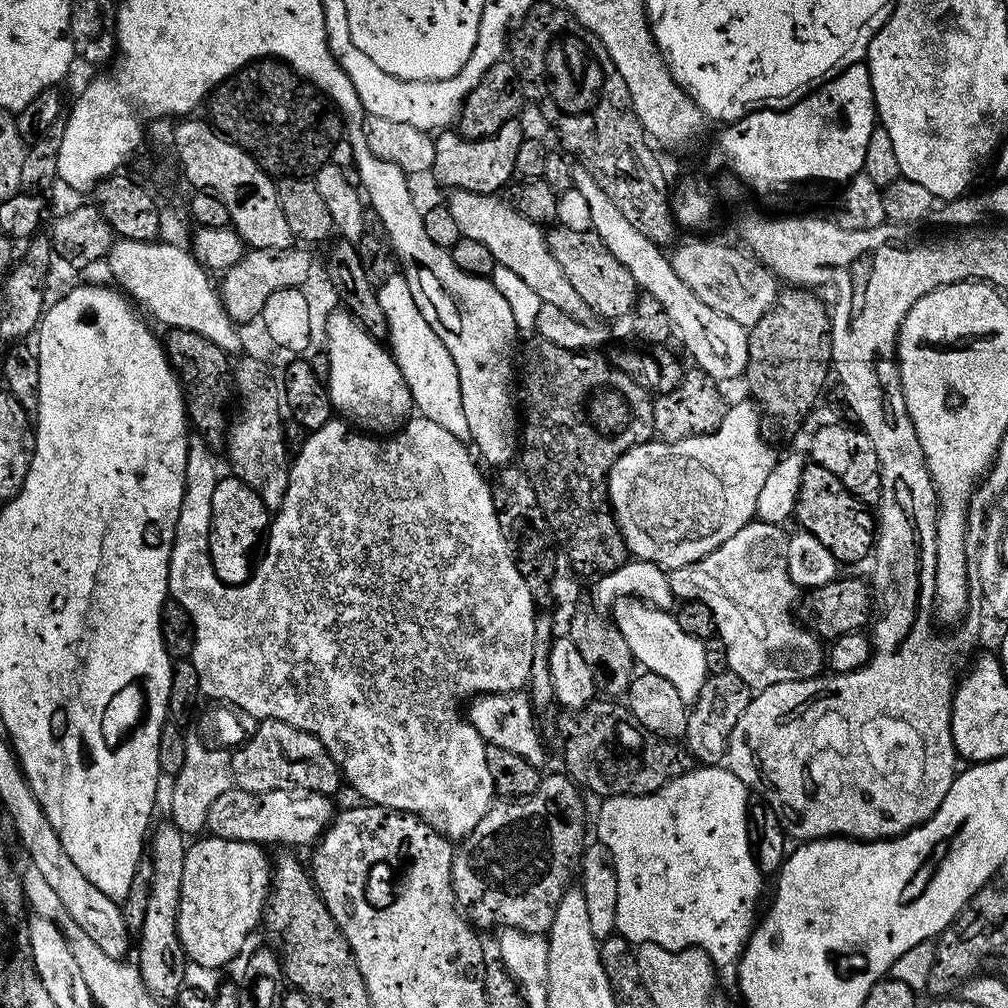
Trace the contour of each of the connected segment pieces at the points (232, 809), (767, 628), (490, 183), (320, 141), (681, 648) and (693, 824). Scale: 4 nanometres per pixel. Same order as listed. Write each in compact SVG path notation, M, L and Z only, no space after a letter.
M238 787L227 788L210 806L207 831L227 840L254 842L261 846L315 845L334 819L333 801L317 792L303 790L270 790L269 792L247 792Z
M753 520L698 562L669 571L668 581L675 599L700 601L710 610L717 639L725 648L728 669L750 690L752 676L760 672L760 660L766 660L764 652L784 650L780 636L788 636L788 640L804 636L804 652L796 652L792 668L800 668L808 660L808 640L818 639L815 633L792 620L800 590L788 576L789 535L783 530L779 524Z
M519 119L506 122L502 130L481 140L468 140L456 130L441 131L435 137L436 145L434 146L434 162L430 169L431 175L436 175L437 182L445 184L445 189L448 190L499 193L501 191L499 188L513 179L518 150L526 138L526 132L520 123Z
M261 58L239 68L208 93L207 104L207 119L211 127L221 136L225 136L231 144L236 144L243 152L250 154L256 165L273 177L312 174L317 168L331 161L332 144L338 138L337 113L313 84L309 84L294 69L275 58Z
M626 596L615 599L612 608L612 622L620 635L626 640L635 661L647 672L666 678L678 690L685 702L693 702L702 690L707 677L707 645L692 635L686 634L678 625L676 617L667 609L655 608L636 597Z
M703 765L692 771L686 770L682 775L674 777L670 782L663 784L659 790L648 795L640 796L609 796L605 797L597 814L594 828L597 843L608 851L612 865L615 868L615 877L618 878L618 901L615 906L616 932L628 943L634 946L656 944L660 948L678 952L688 947L700 948L712 960L715 967L731 967L744 951L747 939L751 936L756 913L754 904L760 892L762 874L757 870L753 856L749 852L747 813L749 809L750 793L740 778L726 766Z

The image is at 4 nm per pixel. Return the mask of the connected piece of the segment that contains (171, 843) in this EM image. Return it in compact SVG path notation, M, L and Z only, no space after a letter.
M164 822L157 828L155 825L150 836L154 878L150 882L150 902L146 905L146 922L142 922L142 930L138 934L140 940L138 967L146 990L159 1002L175 1000L180 989L184 987L183 972L186 957L178 938L178 910L182 894L182 862L185 847L185 837L171 822Z

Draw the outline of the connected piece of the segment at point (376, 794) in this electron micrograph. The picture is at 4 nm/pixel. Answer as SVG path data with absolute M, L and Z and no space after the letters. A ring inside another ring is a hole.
M332 418L332 419L329 419L329 421L328 421L328 423L326 423L326 424L324 424L324 425L322 425L322 426L321 426L321 428L318 428L318 429L315 429L315 430L312 430L312 431L309 431L309 432L308 432L308 433L307 433L307 436L308 436L308 441L306 441L306 442L305 442L305 444L304 444L304 445L302 445L302 446L301 446L301 448L300 448L300 453L298 453L298 454L297 454L297 456L296 456L296 453L295 453L295 456L294 456L294 459L293 459L293 460L292 460L292 461L291 461L291 464L290 464L290 467L289 467L289 470L288 470L288 485L287 485L287 486L286 486L286 494L285 494L285 496L284 496L284 497L283 497L283 498L282 498L282 502L281 502L281 506L280 506L280 508L277 508L277 509L276 509L276 510L275 510L275 512L274 512L274 515L273 515L273 516L272 516L272 517L271 517L271 520L270 520L270 527L269 527L269 528L268 528L268 529L267 529L267 532L266 532L266 543L265 543L265 544L264 544L264 545L263 545L263 548L262 548L262 550L264 550L264 551L265 551L265 552L266 552L266 553L268 553L268 560L258 560L258 563L257 563L257 564L256 564L256 565L255 565L255 568L254 568L254 571L253 571L253 573L252 573L252 575L251 575L251 576L249 576L249 577L248 577L248 581L247 581L247 582L245 582L245 583L244 583L244 584L242 584L242 585L239 585L239 586L229 586L229 585L226 585L226 584L224 584L224 583L222 583L222 582L221 582L221 580L218 580L218 579L217 579L217 578L216 578L216 575L215 575L215 574L214 574L214 570L213 570L213 569L212 569L212 559L211 559L211 558L209 558L209 557L208 557L208 528L209 528L209 527L210 527L210 526L211 526L211 524L212 524L212 503L213 503L213 502L214 502L214 486L215 486L215 485L216 485L216 481L217 481L217 479L218 479L218 473L216 473L216 464L215 464L215 462L214 462L214 461L212 461L212 456L211 456L211 454L210 454L210 453L208 453L208 451L210 451L210 448L209 448L209 445L208 445L208 444L207 444L207 443L204 443L204 442L199 442L199 443L200 443L200 444L196 444L196 442L192 442L192 443L189 443L189 446L188 446L188 461L187 461L187 462L186 462L186 470L185 470L185 471L184 471L184 497L183 497L183 498L182 498L182 506L181 506L181 507L180 507L180 513L179 513L179 514L178 514L178 522L177 522L177 523L176 523L176 537L175 537L175 538L174 538L174 540L173 540L173 542L172 542L172 553L171 553L171 554L170 554L170 562L169 562L169 563L168 563L168 590L169 590L169 593L170 593L170 596L171 596L171 599L174 599L174 600L177 600L177 602L179 602L179 604L180 604L180 605L181 605L181 606L182 606L182 607L184 607L184 608L185 608L185 610L187 610L187 612L188 612L188 617L190 617L190 619L191 619L191 620L192 620L192 629L194 629L194 630L195 630L195 632L196 632L196 646L195 646L195 648L193 648L193 650L192 650L192 655L191 655L191 657L190 657L190 664L191 664L191 667L192 667L192 668L193 668L193 669L194 669L194 670L195 670L195 672L196 672L196 673L197 673L197 674L198 674L198 682L199 682L199 683L200 683L200 691L201 691L201 693L203 693L203 695L204 695L204 696L205 696L205 697L206 697L206 696L207 696L207 695L208 695L208 696L209 696L209 698L210 698L210 699L212 699L212 700L222 700L222 701L218 701L218 702L223 702L223 703L224 703L224 704L225 704L225 705L228 705L228 706L231 706L231 707L232 707L232 708L233 708L233 709L236 709L236 710L237 710L237 709L240 709L240 710L242 710L242 711L245 711L245 712L247 712L247 713L248 713L248 714L252 714L252 715L254 715L254 716L256 716L256 717L257 717L257 719L258 719L258 720L259 720L259 721L261 721L261 720L281 720L281 721L282 721L282 722L286 722L286 723L287 723L287 724L289 724L289 725L290 725L290 726L294 726L294 727L295 727L295 728L297 728L297 729L298 729L298 730L302 730L302 731L303 731L303 732L309 732L309 733L310 733L310 734L312 734L312 735L314 735L314 736L316 736L316 737L317 737L317 738L319 738L319 739L320 739L320 741L321 741L321 742L322 742L322 746L324 746L324 747L325 747L325 748L326 748L326 750L327 750L327 751L328 751L328 753L329 753L329 754L330 754L330 758L334 758L334 762L335 762L335 763L336 763L336 765L337 765L337 766L338 766L338 767L339 767L339 768L340 768L340 774L341 774L341 777L343 777L343 779L344 779L344 780L345 780L345 781L346 781L346 784L347 784L347 787L348 787L348 784L349 784L349 786L350 786L350 787L352 787L352 788L353 788L353 790L354 790L354 791L356 791L356 792L357 792L357 794L358 794L358 795L360 795L360 796L361 796L361 798L362 798L362 799L364 799L364 800L361 800L361 801L364 801L364 802L367 802L367 803L368 803L368 804L369 804L369 805L372 805L372 806L375 806L375 807L378 807L378 808L392 808L392 809L394 809L394 811L396 811L396 812L413 812L413 813L414 813L414 814L415 814L415 815L416 815L416 816L421 816L421 818L423 818L423 820L424 820L424 821L425 821L425 822L427 822L427 823L428 823L428 824L429 824L429 825L431 825L431 827L432 827L432 828L436 828L436 829L437 829L437 830L438 830L438 831L439 831L439 832L443 832L443 833L444 833L444 835L445 835L445 836L446 836L446 837L447 837L447 838L448 838L448 840L449 840L449 841L452 841L452 842L460 842L460 841L463 841L463 839L464 839L464 837L465 837L465 836L468 836L468 835L469 835L469 834L470 834L470 830L474 830L474 826L478 826L478 822L482 822L482 818L483 818L483 817L484 817L484 815L485 815L485 814L486 814L486 810L487 810L487 809L488 809L488 808L491 808L491 807L492 807L492 805L493 805L493 803L494 803L494 793L495 793L495 790L496 790L496 787L495 787L495 786L494 786L494 782L493 782L493 781L492 781L492 779L491 779L491 778L490 778L490 766L486 766L486 744L485 744L485 742L484 742L484 740L483 740L483 738L481 738L481 736L480 736L480 735L479 735L479 734L478 734L478 730L474 730L474 726L473 726L473 725L472 725L472 724L469 724L469 723L468 723L468 721L467 721L467 719L465 719L465 717L464 717L464 716L463 716L463 715L462 715L462 712L461 712L461 709L460 709L460 712L459 712L459 710L458 710L458 709L456 709L456 707L458 707L458 706L459 706L459 704L460 704L460 700L464 700L464 699L465 699L465 700L464 700L464 701L467 701L467 700L468 700L468 699L469 699L469 698L475 698L475 697L478 697L478 696L482 696L482 695L485 695L485 694L499 694L499 693L502 693L502 692L519 692L519 691L521 691L521 689L523 689L523 688L524 688L524 687L525 687L525 685L527 685L527 682L528 682L528 675L529 675L529 674L530 674L530 670L531 670L531 669L532 669L532 658L533 658L533 655L534 655L534 649L532 649L532 646L533 646L533 645L534 645L534 646L535 646L535 644L536 644L536 643L537 643L537 638L536 638L536 621L537 621L537 618L538 618L538 616L537 616L537 613L536 613L536 614L534 614L534 612L533 612L533 610L532 610L532 603L534 603L534 597L533 597L533 594L532 594L532 591L531 591L531 590L530 590L530 586L529 586L529 585L528 585L528 584L527 584L527 582L526 582L526 581L525 581L525 580L524 580L524 579L523 579L523 578L522 578L522 574L521 574L521 573L520 573L520 571L519 571L519 570L518 570L518 566L517 566L517 565L516 565L516 558L515 558L515 556L513 556L513 554L512 554L512 550L511 550L511 548L509 548L509 547L508 547L508 543L507 543L507 542L506 542L506 538L505 538L505 537L504 537L504 531L503 531L503 530L501 530L501 528L500 528L500 517L499 517L499 515L498 515L498 509L497 509L497 506L496 506L496 502L495 502L495 499L494 499L494 492L493 492L493 489L492 489L492 488L491 488L491 487L490 487L490 484L489 484L489 481L488 481L488 484L487 484L487 482L486 482L486 481L484 481L484 476L483 476L483 474L482 474L482 473L480 473L480 472L479 472L479 470L478 470L478 469L476 469L476 464L477 464L477 461L476 461L476 460L475 460L475 459L473 459L473 460L474 460L474 461L472 461L472 460L471 460L471 458L470 458L470 457L468 457L468 452L467 452L467 450L466 450L466 449L464 449L464 448L463 448L463 446L462 446L462 445L460 445L460 444L456 444L456 440L455 440L455 438L454 438L454 437L452 437L452 436L451 436L451 435L453 435L453 433L452 433L452 432L451 432L451 431L449 431L449 429L446 429L446 428L443 428L443 427L442 427L442 426L441 426L441 425L438 425L438 424L436 424L436 423L435 423L435 422L434 422L434 421L430 421L430 420L427 420L427 419L425 419L425 418L412 418L412 419L409 419L409 420L408 420L408 421L407 421L407 423L406 423L406 424L404 424L404 426L403 426L403 427L402 427L402 428L400 428L400 430L399 430L399 431L398 431L398 432L396 432L396 433L395 433L395 434L392 434L392 435L389 435L389 436L388 436L388 437L387 437L387 438L373 438L373 437L372 437L372 436L371 436L371 435L368 435L368 434L361 434L361 433L360 433L360 432L359 432L359 431L356 431L356 430L350 430L350 431L352 431L352 432L348 432L348 430L350 430L350 428L349 428L349 425L348 425L348 424L347 424L347 423L345 423L345 421L344 421L344 420L343 420L343 419L340 419L340 418ZM451 448L452 448L452 460L447 460L447 458L446 458L446 457L444 457L444 452L448 452L448 451L450 451L450 450L451 450ZM224 612L228 612L228 616L236 616L236 620L240 620L240 624L224 624Z

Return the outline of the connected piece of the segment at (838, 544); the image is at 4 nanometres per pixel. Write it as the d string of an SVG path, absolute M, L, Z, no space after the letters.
M821 475L821 480L812 480L803 485L799 491L798 503L795 507L795 519L800 519L799 527L810 531L822 544L829 548L830 554L841 565L852 564L859 556L869 555L868 536L864 531L873 527L873 517L860 512L861 505L855 496L842 486L840 480L833 476Z

